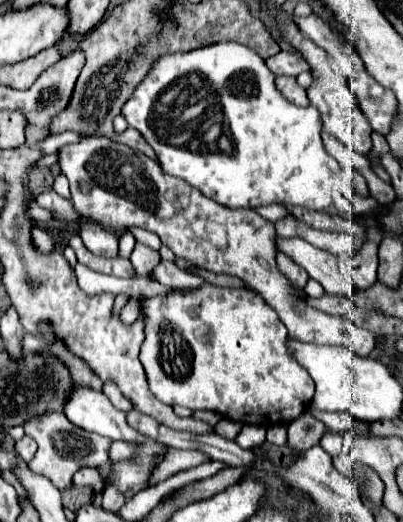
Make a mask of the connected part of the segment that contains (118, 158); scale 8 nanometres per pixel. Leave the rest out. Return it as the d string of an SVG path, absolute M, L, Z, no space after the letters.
M88 137L60 151L62 173L70 181L72 203L78 213L110 229L142 227L156 233L178 259L212 273L226 273L242 279L248 289L258 293L286 325L288 335L298 341L318 345L340 345L366 357L376 339L370 331L356 327L340 315L322 313L306 305L304 289L290 283L276 265L276 229L250 209L226 209L204 197L186 181L162 171L156 159L132 147L110 141L108 137Z

